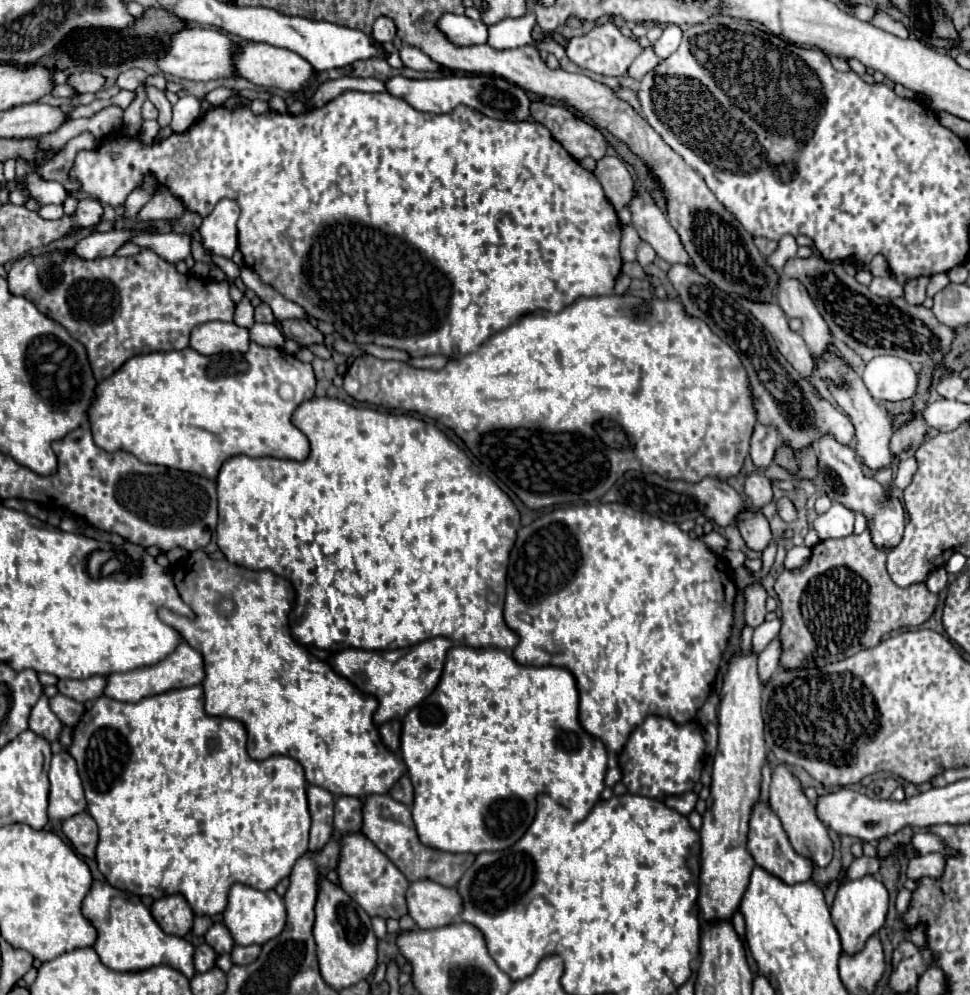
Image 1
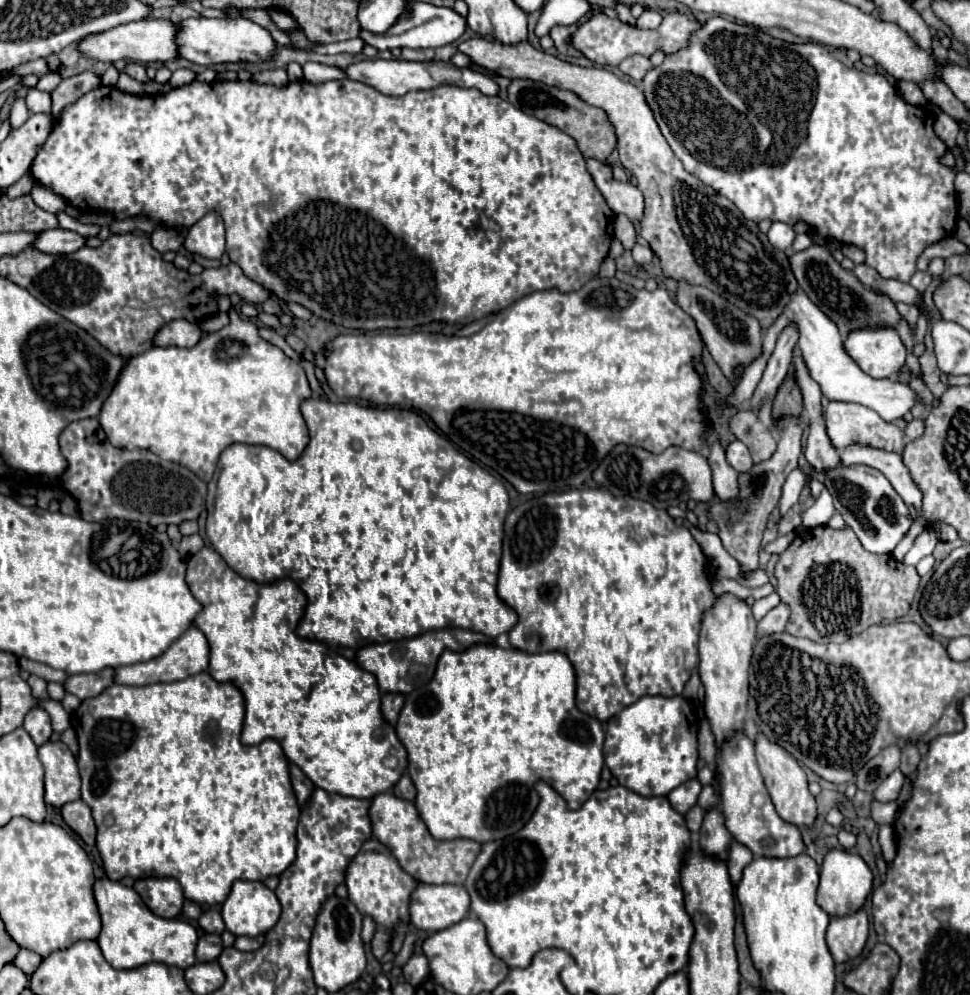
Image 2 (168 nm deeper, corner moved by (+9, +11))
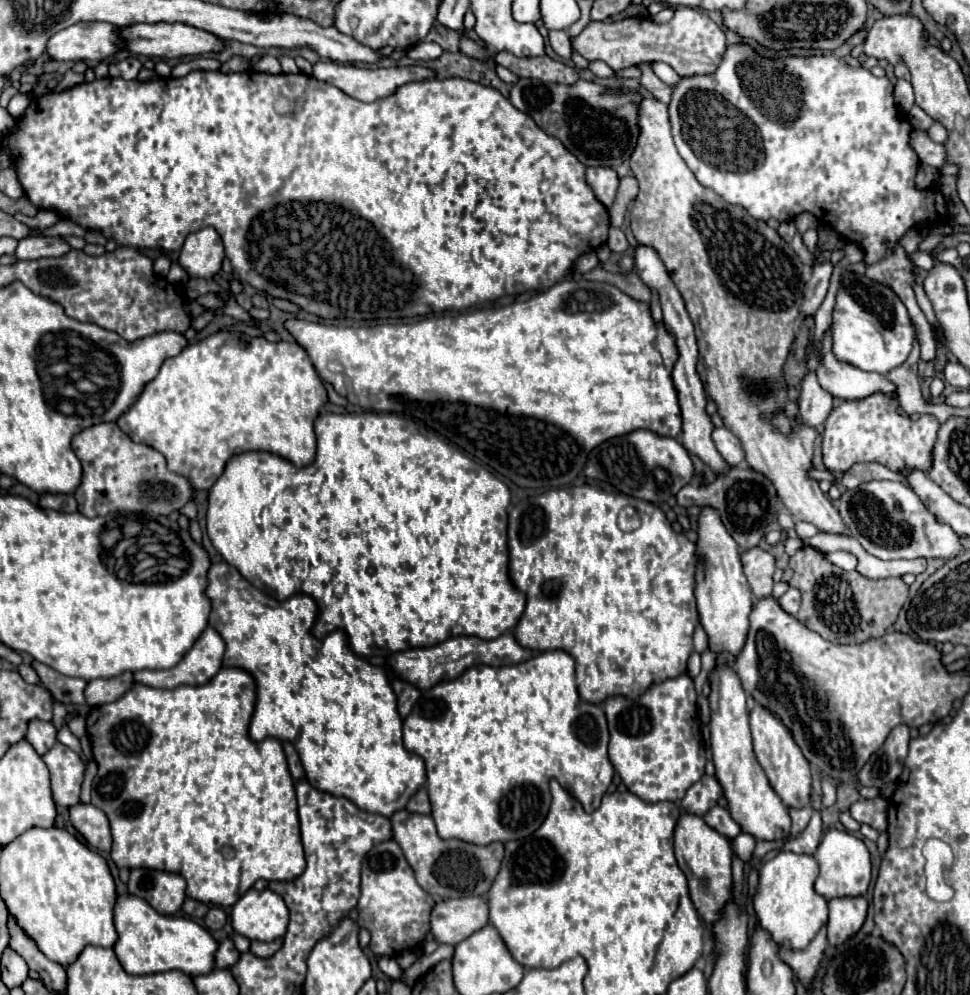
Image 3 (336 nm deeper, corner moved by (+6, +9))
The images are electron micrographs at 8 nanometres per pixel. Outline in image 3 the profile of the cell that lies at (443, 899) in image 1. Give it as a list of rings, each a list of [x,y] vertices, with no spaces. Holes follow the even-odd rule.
[[[456,897],[436,901],[430,915],[430,933],[438,943],[456,945],[488,923],[484,897]]]

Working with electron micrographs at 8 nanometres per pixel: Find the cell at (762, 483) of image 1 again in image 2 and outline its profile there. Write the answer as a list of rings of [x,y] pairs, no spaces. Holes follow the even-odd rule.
[[[731,441],[731,443],[727,445],[725,453],[727,453],[727,463],[729,463],[735,471],[743,473],[743,471],[749,471],[749,469],[753,467],[749,449],[747,449],[741,441]]]

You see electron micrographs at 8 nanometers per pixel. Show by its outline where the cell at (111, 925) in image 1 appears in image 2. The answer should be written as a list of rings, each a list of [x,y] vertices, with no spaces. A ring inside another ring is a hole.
[[[101,879],[95,883],[95,899],[99,905],[103,929],[97,939],[105,959],[115,969],[135,969],[145,963],[165,963],[179,969],[195,965],[195,947],[197,947],[197,929],[181,919],[163,919],[153,915],[147,905],[137,897],[131,887],[121,885],[119,881]]]

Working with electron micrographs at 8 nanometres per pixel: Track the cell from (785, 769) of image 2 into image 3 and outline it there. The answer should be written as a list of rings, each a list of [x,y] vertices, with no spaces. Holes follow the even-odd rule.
[[[756,705],[754,711],[750,713],[750,729],[752,729],[752,739],[754,739],[754,753],[764,769],[772,789],[776,795],[782,799],[784,805],[802,809],[810,801],[810,791],[812,791],[812,773],[810,773],[810,763],[804,759],[802,751],[796,747],[792,735],[788,735],[788,729],[776,719],[768,709]]]

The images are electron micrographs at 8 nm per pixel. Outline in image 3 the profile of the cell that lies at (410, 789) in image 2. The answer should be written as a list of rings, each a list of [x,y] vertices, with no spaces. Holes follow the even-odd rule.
[[[420,787],[414,797],[410,797],[406,809],[414,811],[414,813],[424,813],[424,815],[430,813],[430,801],[428,801],[428,793],[424,787]]]

